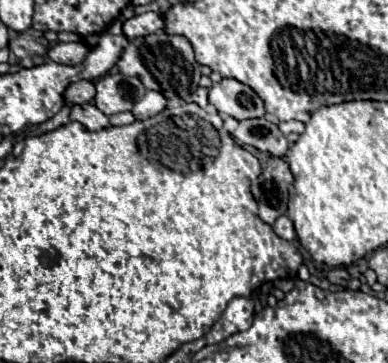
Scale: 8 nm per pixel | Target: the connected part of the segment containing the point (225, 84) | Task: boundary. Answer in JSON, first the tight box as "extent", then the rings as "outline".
{"extent":[208,79,264,119],"outline":[[[222,79],[214,83],[208,95],[208,101],[218,109],[218,113],[232,115],[234,119],[252,119],[264,117],[264,101],[244,83],[236,79]]]}

